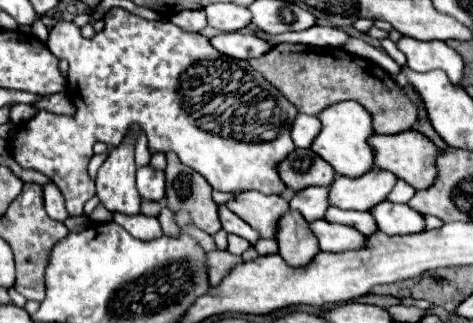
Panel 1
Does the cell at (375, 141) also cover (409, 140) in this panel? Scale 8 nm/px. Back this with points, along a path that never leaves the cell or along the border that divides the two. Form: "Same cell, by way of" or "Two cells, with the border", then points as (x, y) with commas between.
Same cell, by way of (394, 142)

